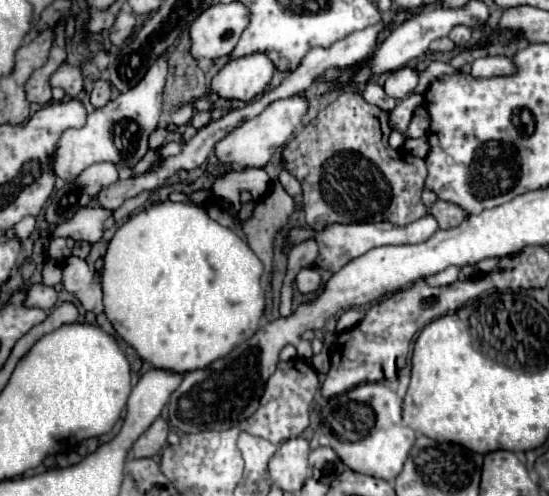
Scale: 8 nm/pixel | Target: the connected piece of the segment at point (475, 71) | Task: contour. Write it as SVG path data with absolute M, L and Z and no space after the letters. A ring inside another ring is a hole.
M487 56L487 58L479 58L473 62L471 66L471 74L475 78L491 78L491 76L507 76L515 72L515 64L511 58L507 56Z

